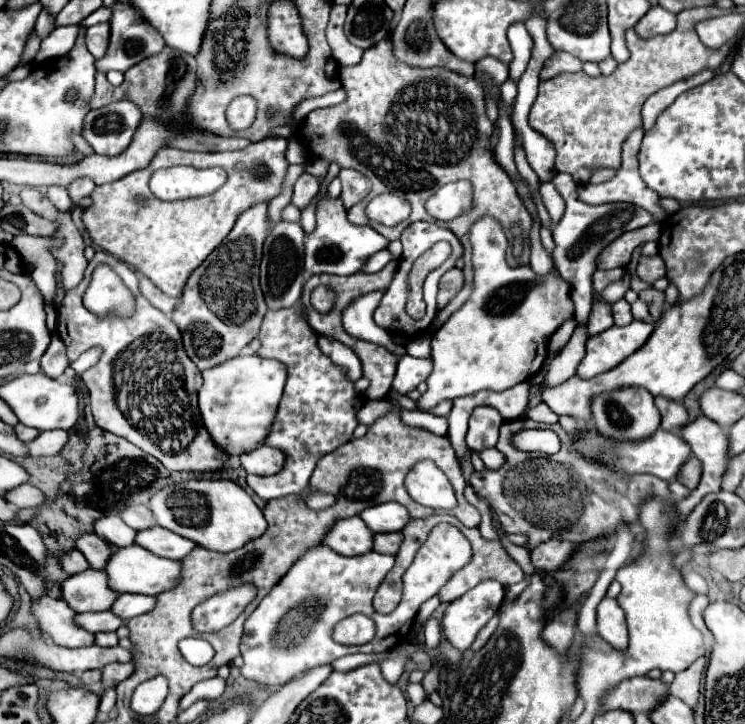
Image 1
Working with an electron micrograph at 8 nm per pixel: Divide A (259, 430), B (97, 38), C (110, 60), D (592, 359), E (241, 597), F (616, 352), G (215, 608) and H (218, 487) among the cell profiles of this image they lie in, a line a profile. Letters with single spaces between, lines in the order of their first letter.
A
B
C
D F
E G
H

